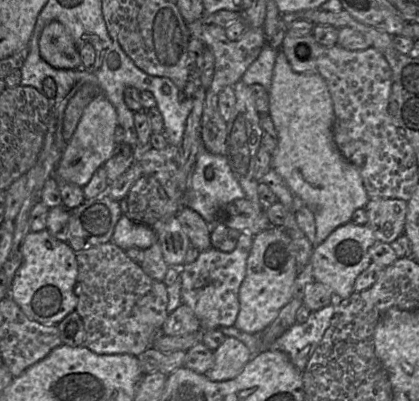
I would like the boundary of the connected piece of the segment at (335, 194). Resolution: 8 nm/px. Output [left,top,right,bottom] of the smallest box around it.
[269,50,370,244]

